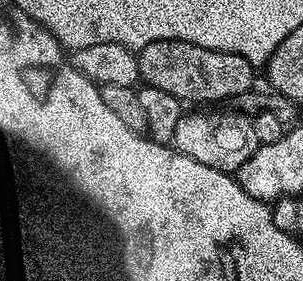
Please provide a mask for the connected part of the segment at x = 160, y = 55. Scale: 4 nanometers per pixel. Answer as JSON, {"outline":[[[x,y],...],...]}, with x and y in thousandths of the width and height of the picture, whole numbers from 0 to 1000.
{"outline":[[[594,142],[492,149],[492,164],[455,174],[459,278],[472,299],[518,306],[545,335],[571,335],[597,363],[617,356],[733,356],[832,324],[828,256],[835,231],[809,206],[752,185],[690,178],[677,164],[637,164]]]}

